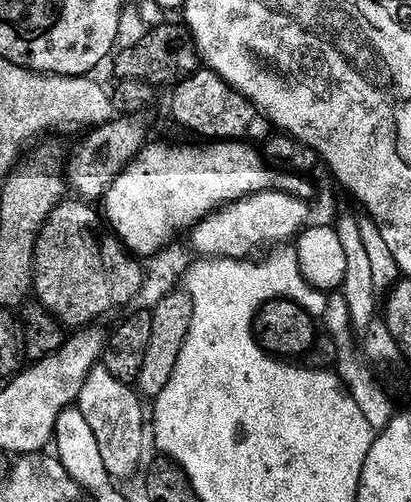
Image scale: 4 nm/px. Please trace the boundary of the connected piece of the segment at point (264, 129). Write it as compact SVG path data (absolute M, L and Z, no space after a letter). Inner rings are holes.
M201 68L197 74L177 84L172 94L172 118L190 133L208 138L204 140L260 144L274 130L267 116L249 98L239 94L230 83L222 80L222 76L207 68Z

